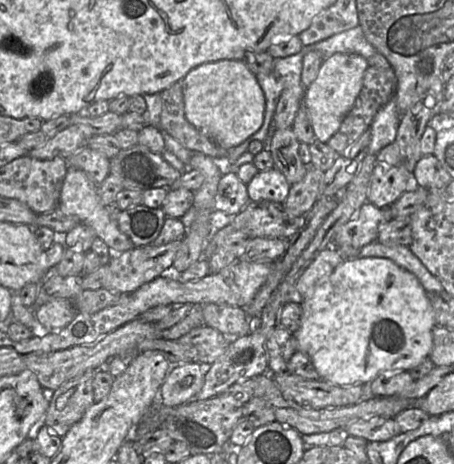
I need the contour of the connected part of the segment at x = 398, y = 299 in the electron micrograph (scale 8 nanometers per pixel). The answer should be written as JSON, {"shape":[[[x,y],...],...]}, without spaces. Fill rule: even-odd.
{"shape":[[[364,257],[345,259],[324,282],[318,285],[311,297],[301,301],[302,316],[299,329],[294,333],[296,351],[306,353],[314,365],[320,378],[329,383],[339,386],[369,385],[378,375],[410,371],[418,366],[429,355],[433,347],[432,329],[437,325],[435,312],[429,301],[426,290],[423,288],[417,277],[401,268],[392,260],[380,257]]]}

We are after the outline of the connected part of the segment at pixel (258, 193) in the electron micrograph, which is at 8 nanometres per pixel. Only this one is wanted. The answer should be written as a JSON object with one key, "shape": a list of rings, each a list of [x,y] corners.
{"shape":[[[274,167],[268,171],[259,171],[246,186],[249,199],[252,202],[284,203],[291,184],[283,173]]]}

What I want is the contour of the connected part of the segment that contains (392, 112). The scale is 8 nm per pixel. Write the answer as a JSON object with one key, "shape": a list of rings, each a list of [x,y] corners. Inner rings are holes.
{"shape":[[[396,93],[394,97],[384,105],[375,115],[371,125],[371,141],[369,144],[369,153],[377,155],[380,150],[396,140],[397,130],[399,126],[399,112],[396,103]]]}

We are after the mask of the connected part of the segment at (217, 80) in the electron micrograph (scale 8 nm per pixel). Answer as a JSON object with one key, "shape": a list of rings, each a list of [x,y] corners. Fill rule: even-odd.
{"shape":[[[242,60],[201,64],[182,78],[182,87],[188,122],[227,151],[250,138],[263,124],[265,96],[256,76]]]}

